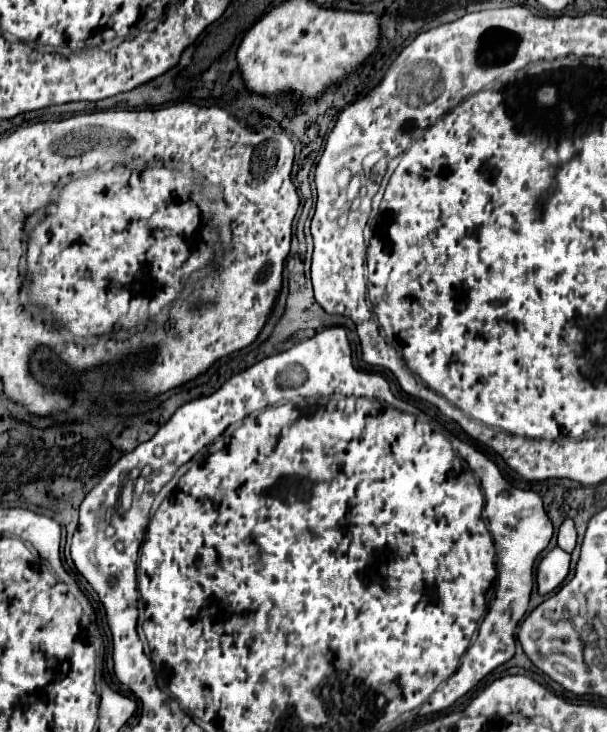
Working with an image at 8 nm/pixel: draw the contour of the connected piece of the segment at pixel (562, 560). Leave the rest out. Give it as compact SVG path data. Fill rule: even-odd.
M554 547L538 565L538 593L548 595L558 589L570 571L570 555L560 547Z

